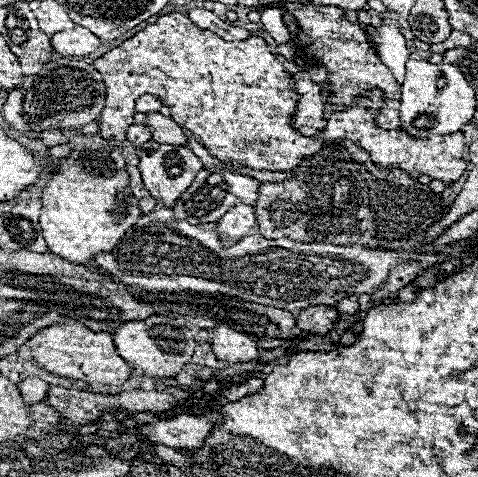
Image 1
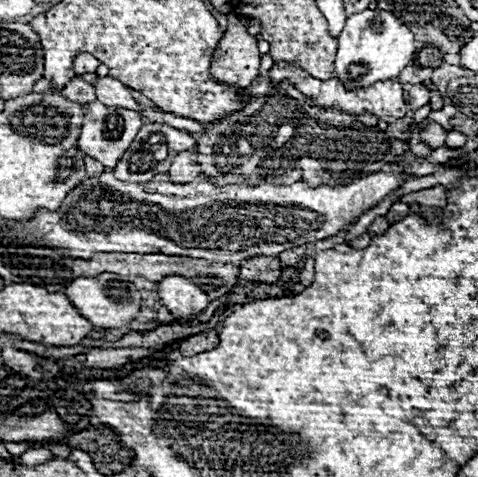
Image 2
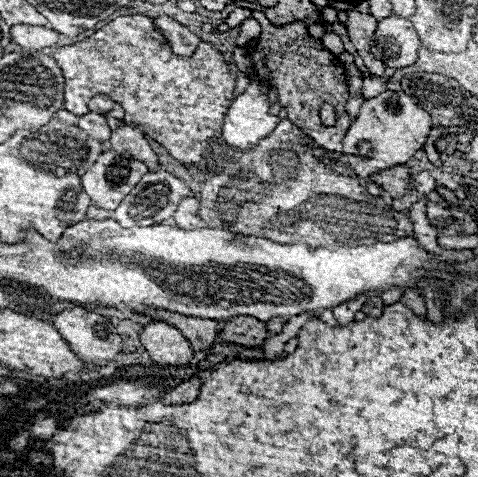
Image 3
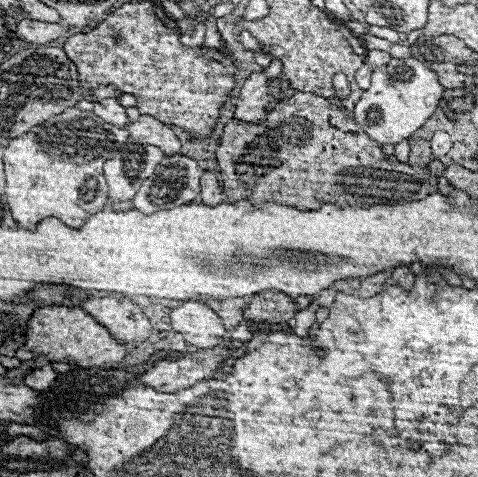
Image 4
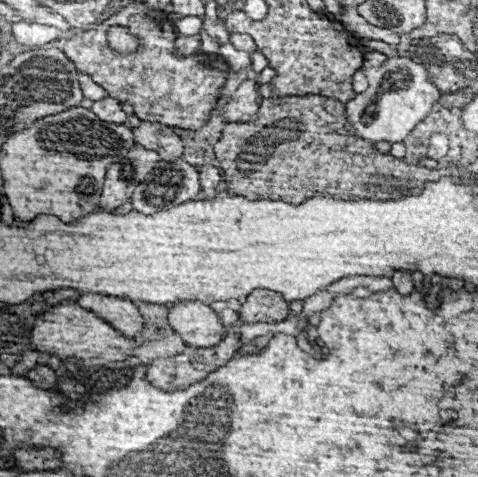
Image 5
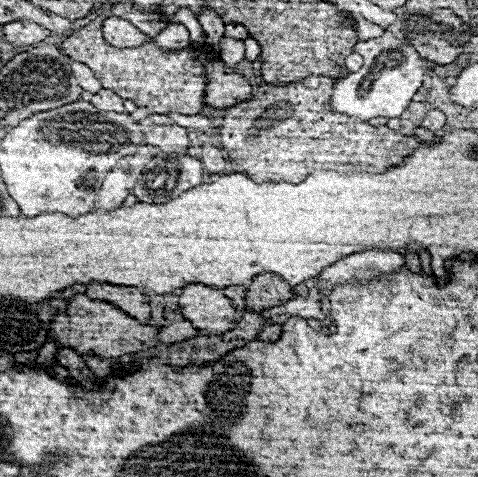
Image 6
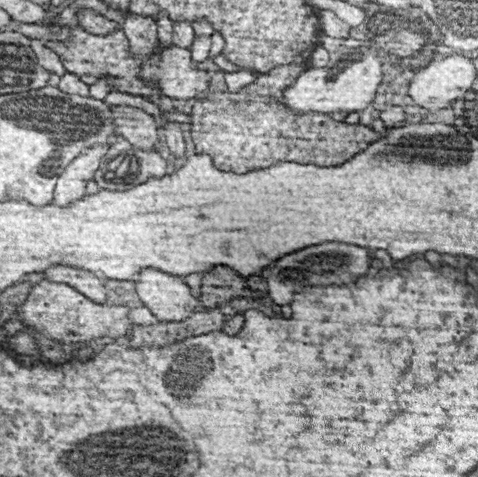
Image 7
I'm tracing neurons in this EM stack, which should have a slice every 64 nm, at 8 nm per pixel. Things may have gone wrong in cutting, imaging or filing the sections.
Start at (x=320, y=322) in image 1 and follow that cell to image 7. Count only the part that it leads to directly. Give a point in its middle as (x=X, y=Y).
(x=221, y=285)

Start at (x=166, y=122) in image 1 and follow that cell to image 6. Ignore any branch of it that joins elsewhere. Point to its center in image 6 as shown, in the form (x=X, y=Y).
(x=161, y=130)

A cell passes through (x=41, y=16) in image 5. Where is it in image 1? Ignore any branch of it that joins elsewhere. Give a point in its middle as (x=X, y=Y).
(x=51, y=17)

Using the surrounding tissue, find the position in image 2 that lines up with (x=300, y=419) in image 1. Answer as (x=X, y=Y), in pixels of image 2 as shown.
(x=256, y=369)

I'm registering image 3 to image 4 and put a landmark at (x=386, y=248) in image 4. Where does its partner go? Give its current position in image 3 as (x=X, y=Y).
(x=358, y=281)

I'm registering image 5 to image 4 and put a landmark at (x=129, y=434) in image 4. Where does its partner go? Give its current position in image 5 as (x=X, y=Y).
(x=129, y=434)

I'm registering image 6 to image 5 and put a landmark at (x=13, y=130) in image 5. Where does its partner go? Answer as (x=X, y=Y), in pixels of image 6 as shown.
(x=14, y=129)

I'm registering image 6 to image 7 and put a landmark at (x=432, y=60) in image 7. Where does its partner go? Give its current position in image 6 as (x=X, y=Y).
(x=465, y=64)

